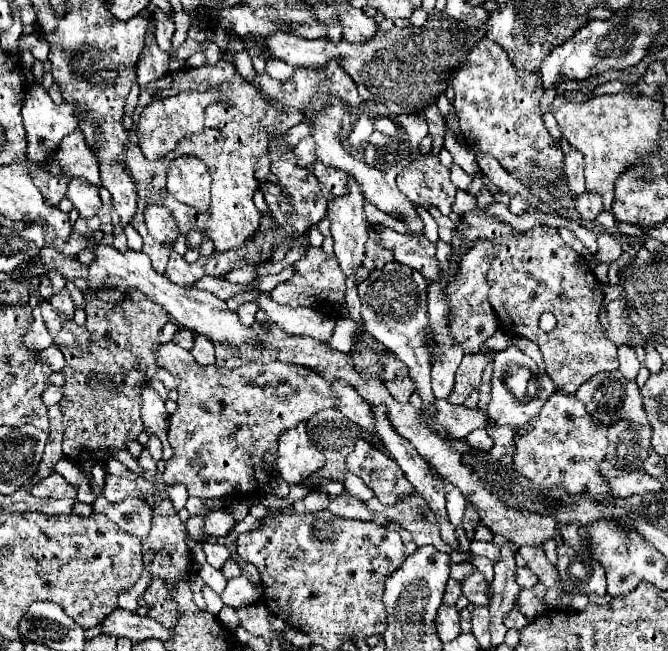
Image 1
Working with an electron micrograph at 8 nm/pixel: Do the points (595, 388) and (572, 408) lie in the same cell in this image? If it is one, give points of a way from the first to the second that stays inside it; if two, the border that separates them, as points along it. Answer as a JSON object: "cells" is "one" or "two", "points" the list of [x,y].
{"cells":"two","points":[[575,394],[578,401],[583,403],[586,411],[598,419],[600,423],[607,426]]}

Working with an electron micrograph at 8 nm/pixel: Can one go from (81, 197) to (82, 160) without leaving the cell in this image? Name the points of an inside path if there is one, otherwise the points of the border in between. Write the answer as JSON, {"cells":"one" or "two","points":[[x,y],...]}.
{"cells":"two","points":[[71,178],[83,177],[84,179],[90,181],[90,183],[93,183],[94,185],[100,187]]}

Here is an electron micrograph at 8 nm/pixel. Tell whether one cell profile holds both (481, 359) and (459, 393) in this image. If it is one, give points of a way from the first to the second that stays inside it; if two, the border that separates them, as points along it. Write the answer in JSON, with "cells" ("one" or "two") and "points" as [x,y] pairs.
{"cells":"one","points":[[467,376]]}

